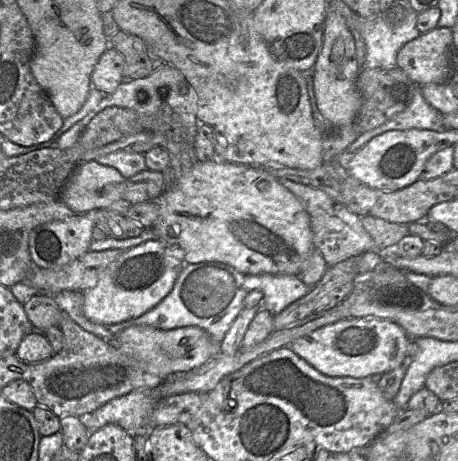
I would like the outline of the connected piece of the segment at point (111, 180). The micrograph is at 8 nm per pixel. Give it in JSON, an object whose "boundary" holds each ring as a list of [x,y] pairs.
{"boundary":[[[97,161],[79,164],[65,183],[59,195],[75,214],[106,209],[123,199],[125,178],[120,172]]]}

